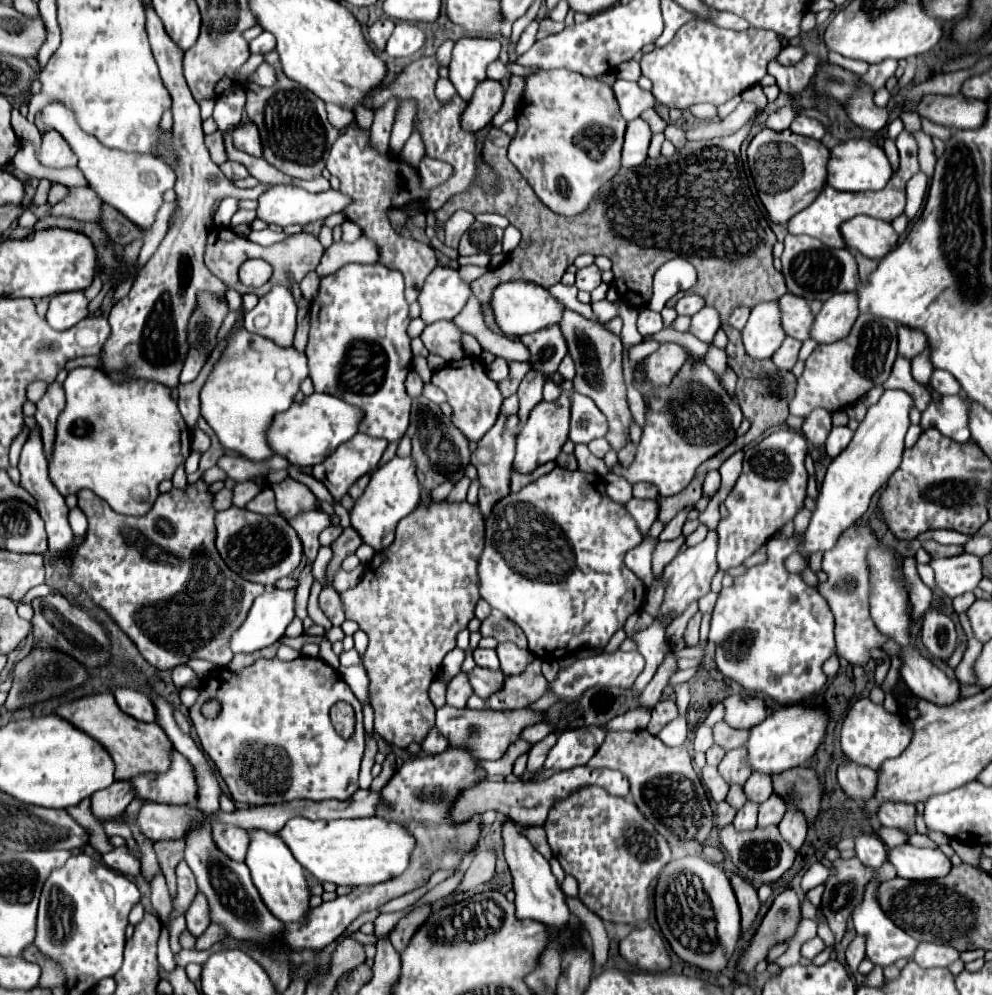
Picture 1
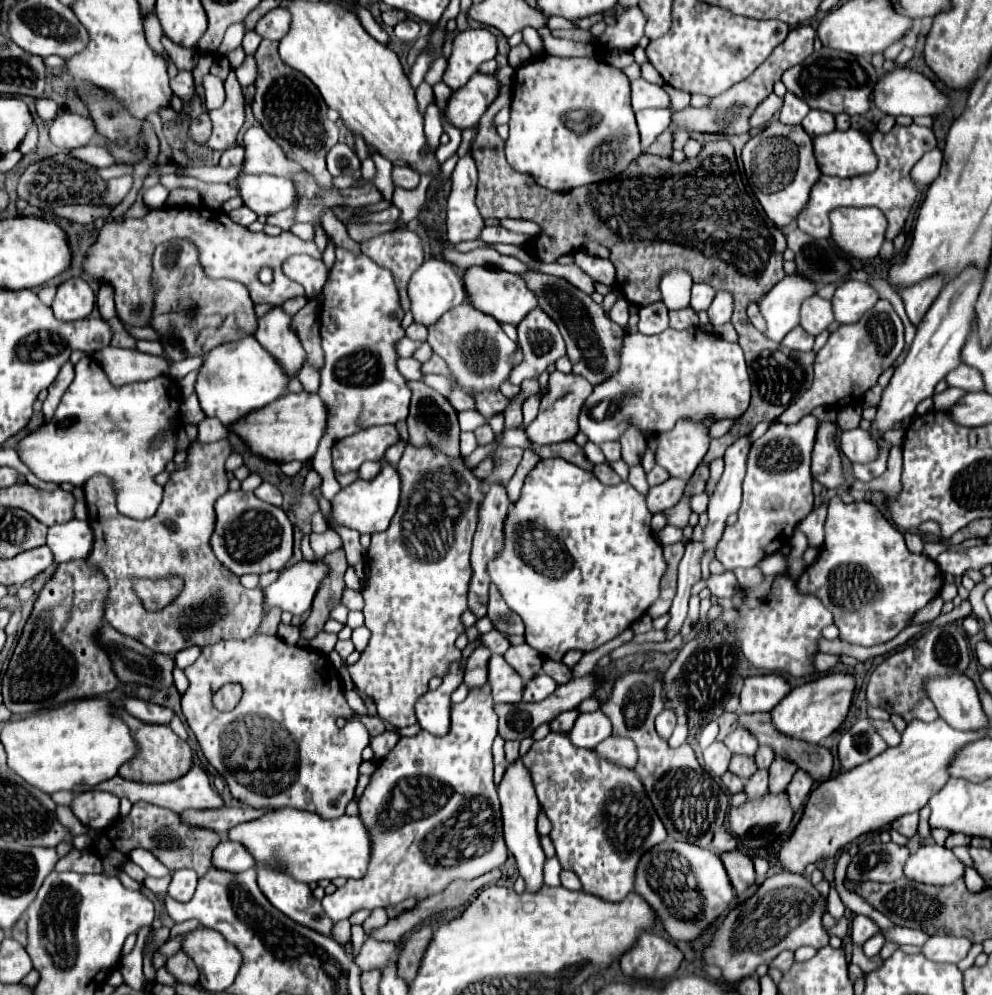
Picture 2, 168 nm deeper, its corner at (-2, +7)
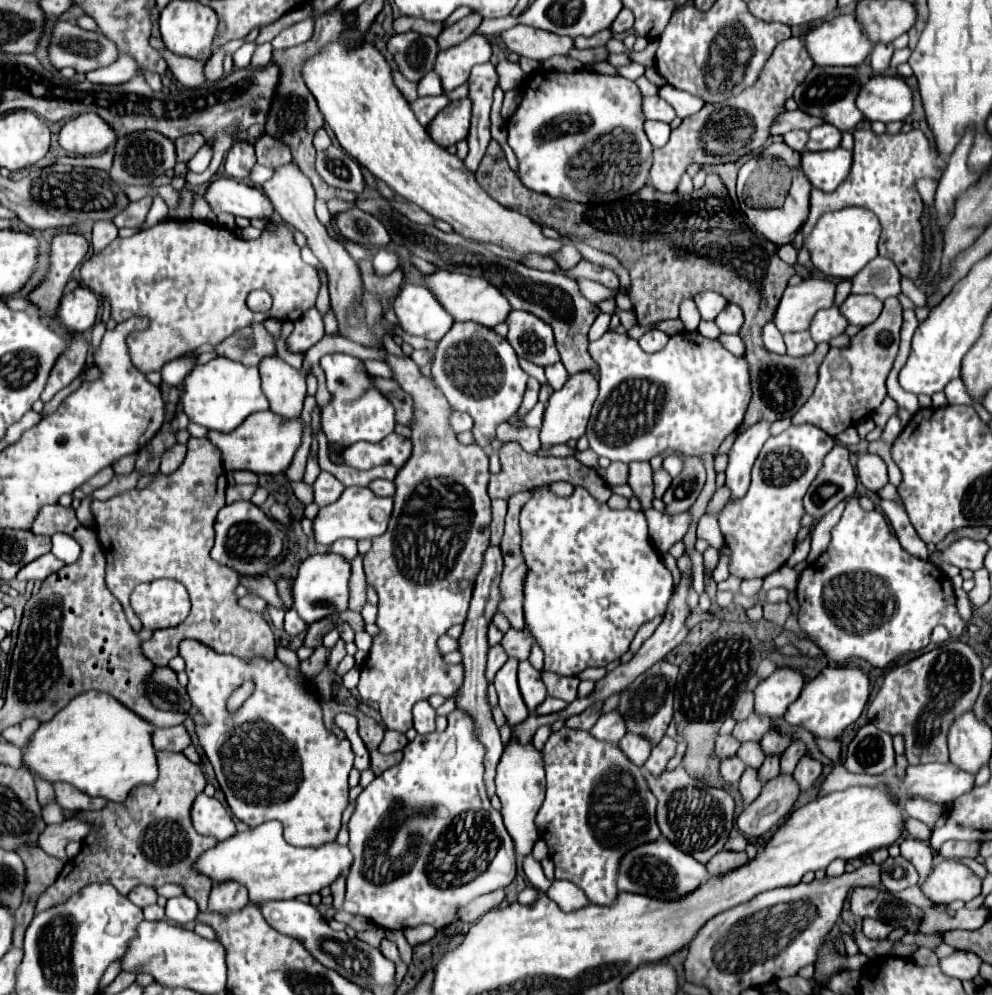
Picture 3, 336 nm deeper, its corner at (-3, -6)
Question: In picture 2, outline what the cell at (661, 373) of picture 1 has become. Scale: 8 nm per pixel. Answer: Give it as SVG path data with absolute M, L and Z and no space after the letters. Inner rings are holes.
M699 326L687 330L667 328L661 334L645 336L645 334L625 334L623 346L619 350L619 370L605 382L593 388L593 394L585 400L585 406L579 416L581 432L595 444L615 442L629 428L635 426L641 434L651 432L667 432L675 426L679 418L689 418L693 422L713 420L719 422L723 418L739 418L749 406L751 380L747 372L747 364L743 358L743 350L737 342L727 342L719 334L707 332ZM605 400L605 418L595 418L595 408Z

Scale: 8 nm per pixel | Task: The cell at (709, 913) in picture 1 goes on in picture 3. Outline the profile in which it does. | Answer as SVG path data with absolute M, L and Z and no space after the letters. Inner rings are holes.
M658 839L656 843L636 847L628 855L624 855L624 859L620 863L620 873L618 873L618 889L630 891L630 893L640 893L640 895L654 897L654 899L674 901L674 899L686 897L692 891L696 891L702 883L706 883L706 879L710 879L710 873L706 871L706 867L702 863L698 863L694 857L678 851L666 839Z

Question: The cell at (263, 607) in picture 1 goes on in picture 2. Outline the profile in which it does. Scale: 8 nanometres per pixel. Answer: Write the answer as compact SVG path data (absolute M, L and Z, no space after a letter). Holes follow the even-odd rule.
M299 560L285 568L279 578L265 588L265 608L279 606L299 616L311 608L313 596L321 582L327 578L329 566L323 560Z

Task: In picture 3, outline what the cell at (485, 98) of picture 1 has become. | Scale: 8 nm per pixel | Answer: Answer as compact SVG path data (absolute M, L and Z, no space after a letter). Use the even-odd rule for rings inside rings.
M468 97L450 101L430 123L428 135L440 147L456 145L458 141L466 139L466 131L470 129L470 117L472 117L472 103Z

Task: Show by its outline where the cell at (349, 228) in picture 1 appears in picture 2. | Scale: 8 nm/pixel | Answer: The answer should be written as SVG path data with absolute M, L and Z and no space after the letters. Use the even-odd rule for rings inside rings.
M337 248L337 260L331 270L331 276L323 288L325 300L321 304L321 338L323 338L323 352L325 352L325 366L321 370L321 386L319 396L327 408L327 428L319 442L317 454L313 456L313 470L323 478L321 490L327 500L331 500L339 490L339 482L335 480L333 464L331 464L331 446L351 436L363 428L379 426L379 424L395 424L397 420L407 418L409 410L409 388L405 378L397 372L397 352L395 352L395 340L405 336L405 330L401 328L403 310L399 306L399 294L393 282L393 276L389 270L377 266L369 256L361 254L355 256L345 248Z

